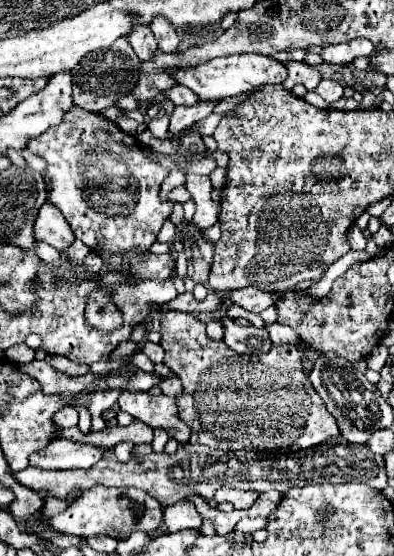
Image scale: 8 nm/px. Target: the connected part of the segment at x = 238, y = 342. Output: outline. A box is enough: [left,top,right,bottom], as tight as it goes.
[221,317,271,355]

